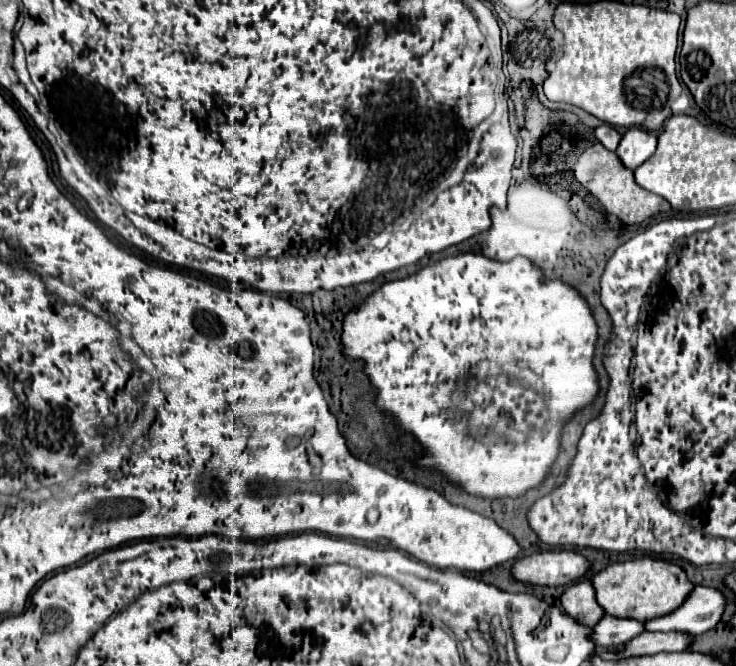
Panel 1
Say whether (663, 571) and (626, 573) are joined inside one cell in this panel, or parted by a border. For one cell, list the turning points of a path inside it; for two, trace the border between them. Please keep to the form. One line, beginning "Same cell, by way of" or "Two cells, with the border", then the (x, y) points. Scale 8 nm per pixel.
Same cell, by way of (645, 569)

